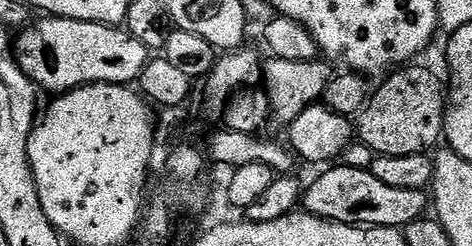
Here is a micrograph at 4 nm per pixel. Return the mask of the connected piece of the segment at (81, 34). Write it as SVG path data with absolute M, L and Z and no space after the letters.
M40 17L40 20L36 24L34 23L23 28L24 36L21 37L20 43L18 39L18 58L20 68L36 82L37 87L45 92L63 93L72 91L75 87L83 87L86 83L132 85L139 80L142 69L150 58L150 48L142 45L142 41L138 41L138 37L134 37L120 25L91 23L81 19L61 19L59 17Z

